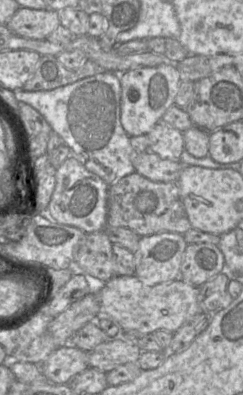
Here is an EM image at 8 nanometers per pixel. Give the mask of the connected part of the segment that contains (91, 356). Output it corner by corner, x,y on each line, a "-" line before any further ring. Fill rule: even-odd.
113,338
88,352
88,365
106,373
117,366
136,363
141,351
131,343

